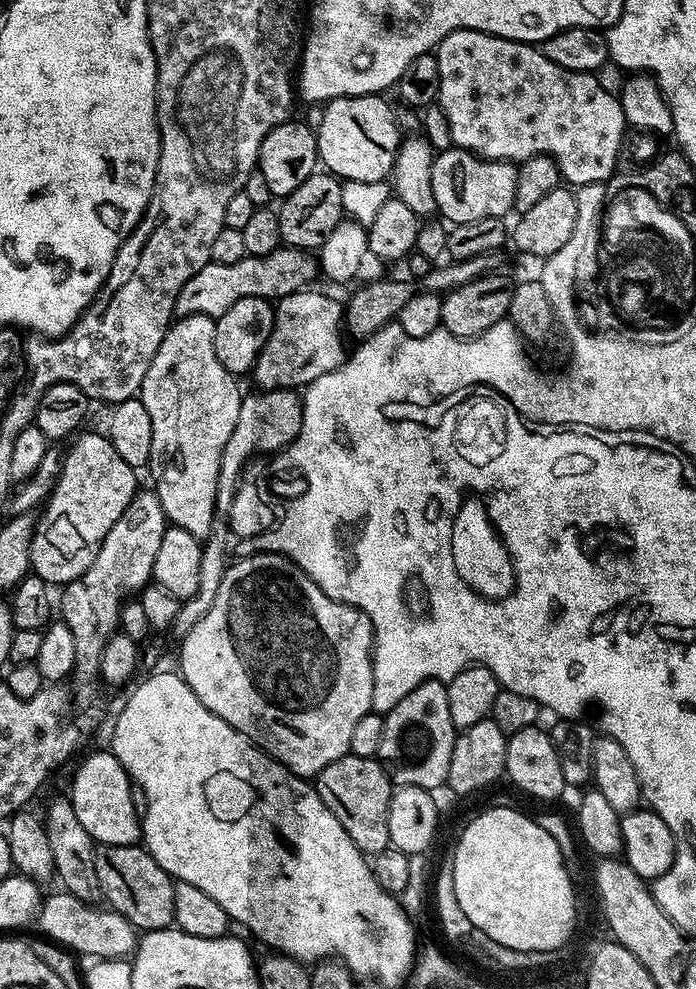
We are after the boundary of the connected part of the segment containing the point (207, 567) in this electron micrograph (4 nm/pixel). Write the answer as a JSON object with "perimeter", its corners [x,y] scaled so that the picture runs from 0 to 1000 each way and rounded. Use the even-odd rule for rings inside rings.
{"perimeter":[[[386,392],[384,394],[362,394],[352,399],[345,406],[342,415],[342,428],[319,454],[319,467],[313,471],[313,495],[310,496],[310,521],[305,528],[305,538],[290,550],[290,580],[284,580],[284,597],[272,607],[263,608],[253,621],[250,635],[259,641],[276,636],[280,631],[307,613],[307,605],[313,602],[313,593],[319,593],[322,577],[328,575],[330,563],[328,563],[328,537],[326,523],[330,516],[330,508],[336,508],[336,499],[345,490],[345,480],[358,472],[361,463],[366,457],[385,457],[397,459],[414,452],[425,445],[425,440],[434,435],[434,419],[437,406],[430,395],[418,392]]]}

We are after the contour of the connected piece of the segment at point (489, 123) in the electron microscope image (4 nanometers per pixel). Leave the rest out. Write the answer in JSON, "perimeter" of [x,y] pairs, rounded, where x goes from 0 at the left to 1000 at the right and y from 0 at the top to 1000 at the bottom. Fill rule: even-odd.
{"perimeter":[[[674,28],[652,30],[626,46],[624,56],[632,80],[629,108],[638,112],[647,127],[651,147],[695,162],[751,164],[763,158],[787,158],[818,187],[868,186],[885,170],[899,134],[889,100],[865,91],[855,75],[823,73],[776,51],[749,40],[728,40]]]}

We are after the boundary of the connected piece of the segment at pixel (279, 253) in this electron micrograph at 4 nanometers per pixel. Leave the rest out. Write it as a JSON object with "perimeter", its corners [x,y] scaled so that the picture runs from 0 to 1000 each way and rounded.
{"perimeter":[[[404,249],[381,259],[351,259],[330,268],[299,266],[261,289],[253,302],[251,319],[277,320],[290,317],[313,322],[342,305],[342,301],[376,301],[401,305],[407,299],[441,292],[448,282],[457,279],[457,263],[447,254],[434,251]]]}

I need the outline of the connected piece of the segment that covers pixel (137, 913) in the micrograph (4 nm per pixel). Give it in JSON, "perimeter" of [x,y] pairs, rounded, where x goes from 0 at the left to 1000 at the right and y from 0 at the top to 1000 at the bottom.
{"perimeter":[[[145,853],[135,863],[135,877],[141,879],[141,892],[144,893],[145,907],[152,911],[154,917],[162,922],[175,924],[181,932],[187,932],[191,938],[203,943],[233,940],[234,938],[249,937],[253,925],[250,924],[250,900],[253,894],[227,872],[221,872],[213,858],[195,853],[182,853],[181,855],[158,855]]]}

